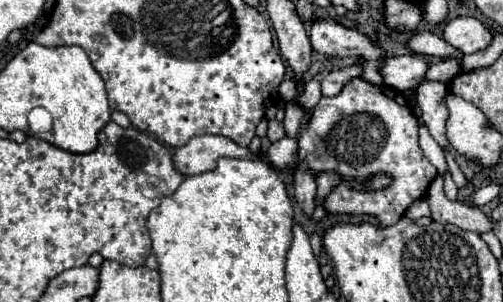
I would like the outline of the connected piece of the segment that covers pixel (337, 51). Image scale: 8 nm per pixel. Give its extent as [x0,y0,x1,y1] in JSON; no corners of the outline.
[311,19,385,85]

